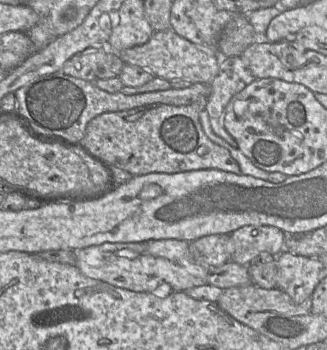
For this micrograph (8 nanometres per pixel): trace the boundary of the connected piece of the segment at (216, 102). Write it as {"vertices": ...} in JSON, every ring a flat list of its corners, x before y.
{"vertices":[[240,56,221,57,217,75,209,83,210,95,205,109,216,135,236,146,234,138,223,125,224,110,231,98,255,80]]}

